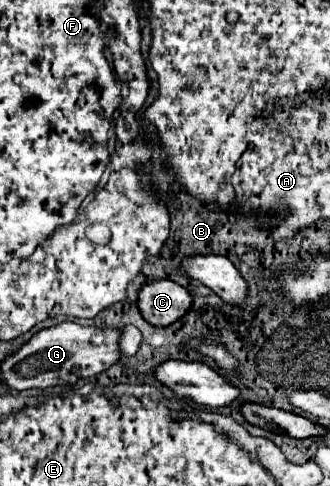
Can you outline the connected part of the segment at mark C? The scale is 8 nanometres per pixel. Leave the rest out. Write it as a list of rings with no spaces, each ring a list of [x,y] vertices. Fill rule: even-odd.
[[[171,279],[151,281],[139,291],[139,311],[155,327],[179,321],[191,309],[191,293]]]

